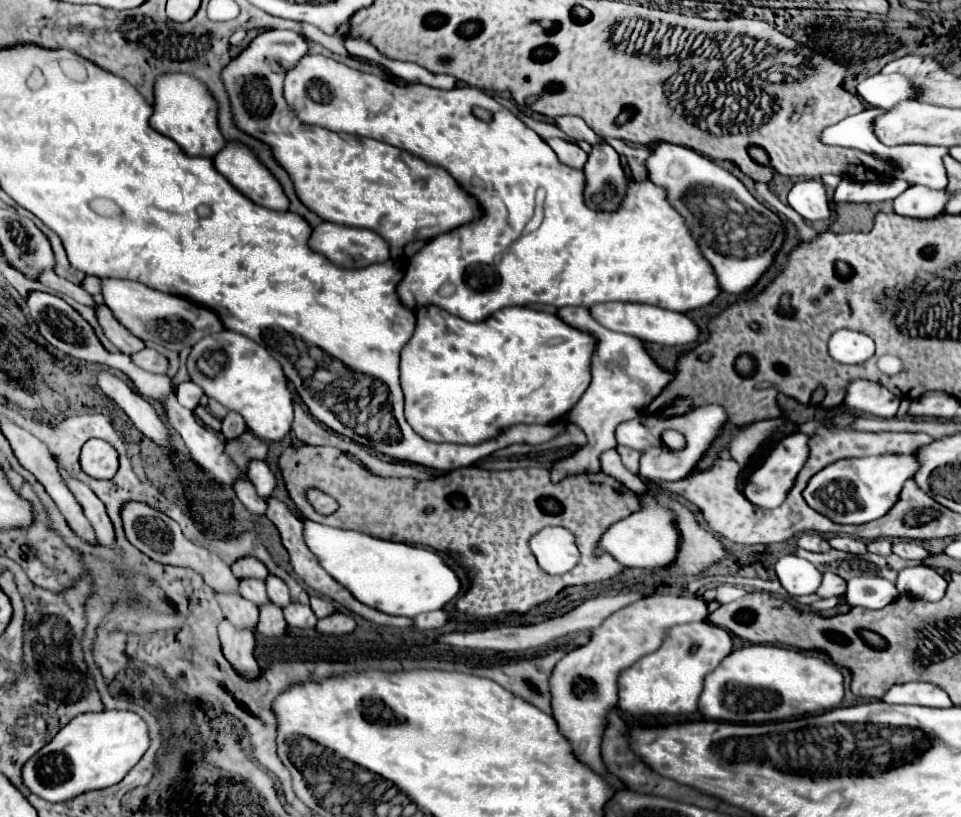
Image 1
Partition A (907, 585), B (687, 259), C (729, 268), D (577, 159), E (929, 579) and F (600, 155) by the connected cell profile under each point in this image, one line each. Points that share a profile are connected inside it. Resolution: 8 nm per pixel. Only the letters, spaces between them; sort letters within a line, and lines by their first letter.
A E
B
C
D
F

